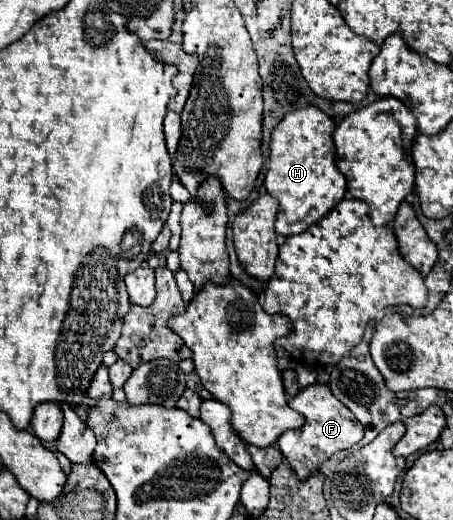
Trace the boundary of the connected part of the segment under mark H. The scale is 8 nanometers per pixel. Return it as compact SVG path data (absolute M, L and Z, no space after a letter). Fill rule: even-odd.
M309 106L285 114L285 118L271 132L269 166L263 184L265 190L279 202L279 214L275 220L277 234L293 236L305 232L343 200L347 182L335 166L333 130L333 120L319 108Z

